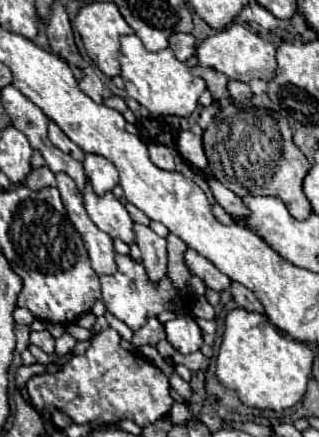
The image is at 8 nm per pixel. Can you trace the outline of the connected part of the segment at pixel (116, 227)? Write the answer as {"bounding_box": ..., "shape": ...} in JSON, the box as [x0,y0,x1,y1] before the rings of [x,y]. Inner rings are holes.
{"bounding_box":[82,183,134,243],"shape":[[[86,183],[84,191],[82,191],[82,199],[84,199],[84,207],[86,207],[90,219],[94,221],[94,225],[98,229],[108,233],[112,239],[118,237],[126,243],[134,243],[132,219],[130,219],[128,211],[124,209],[124,205],[110,191],[104,195],[96,195],[90,187],[90,183]]]}

